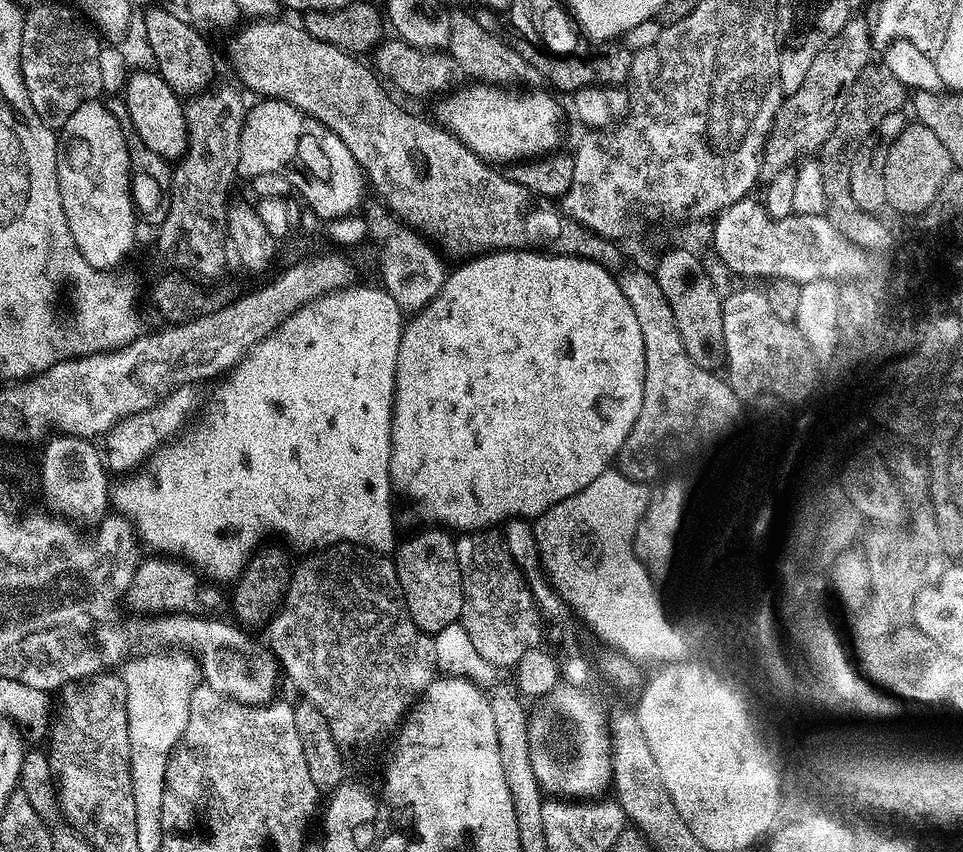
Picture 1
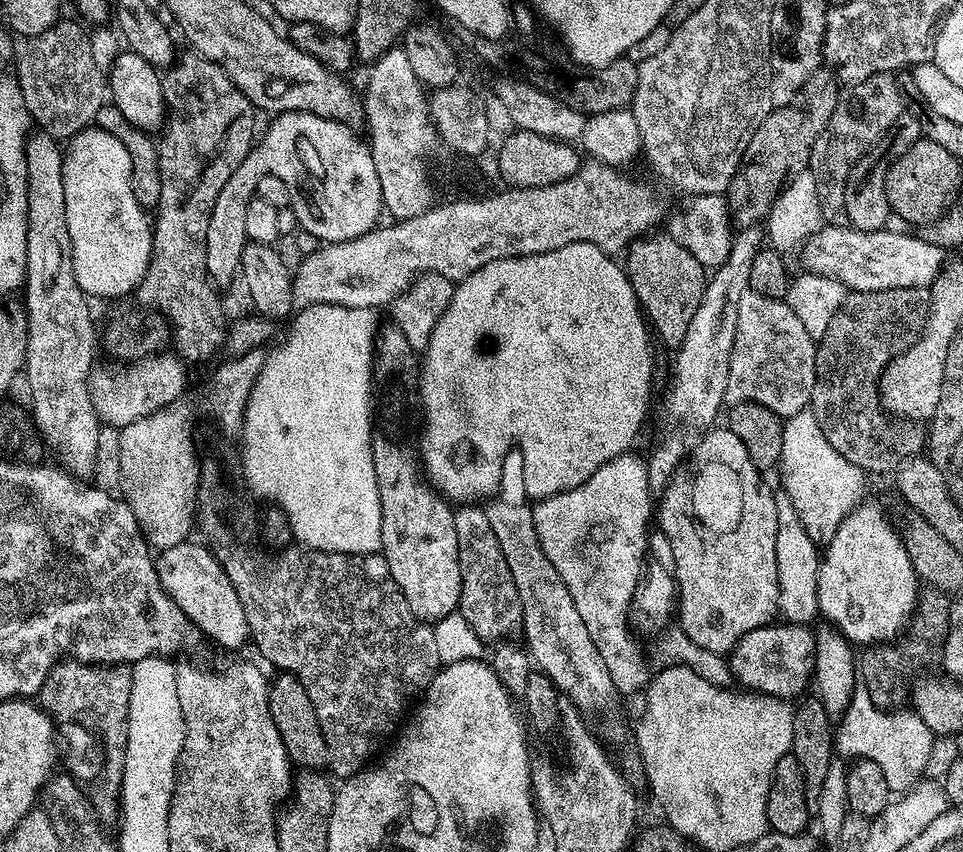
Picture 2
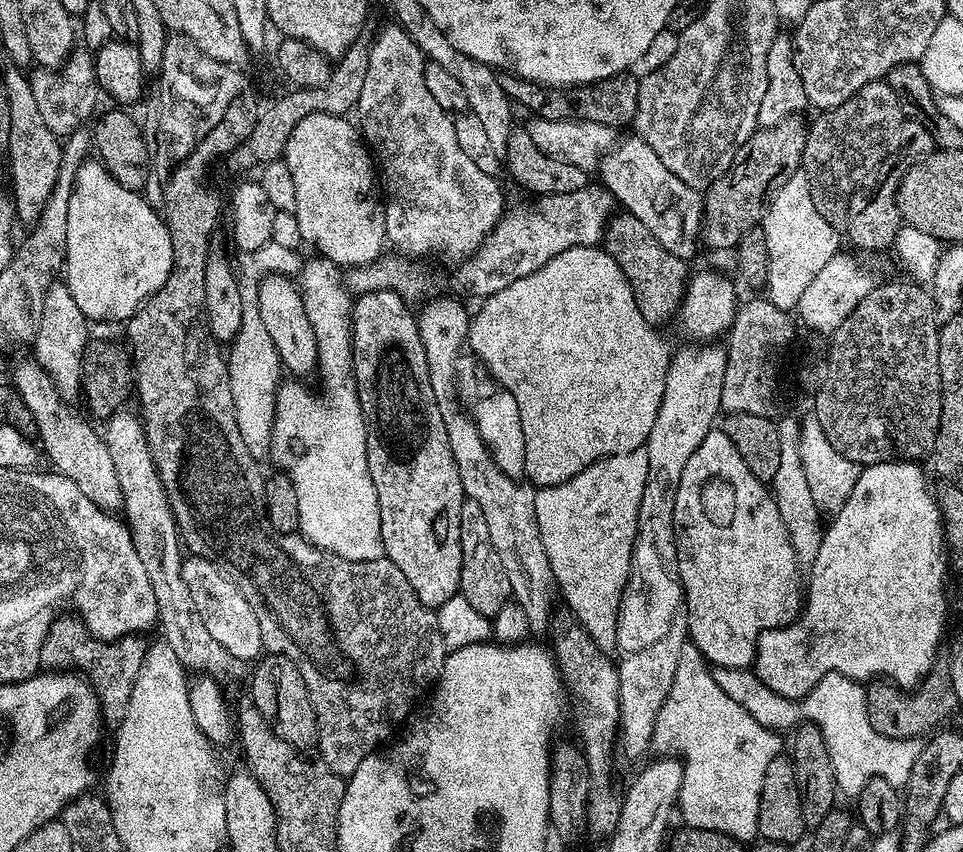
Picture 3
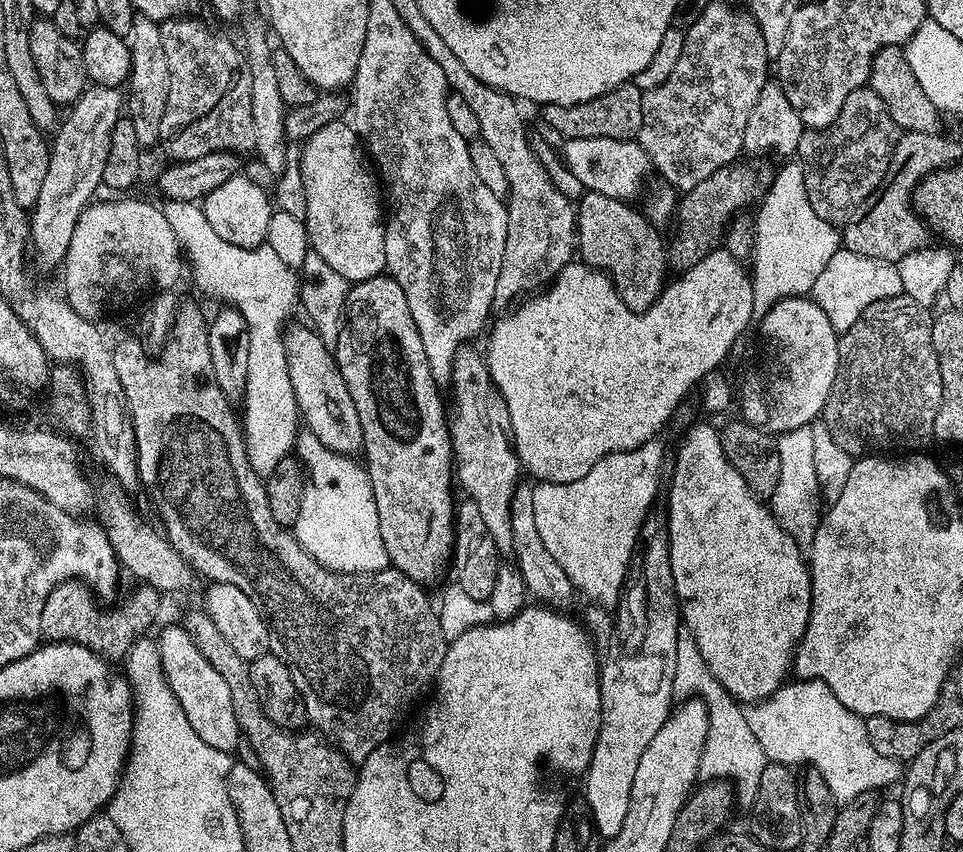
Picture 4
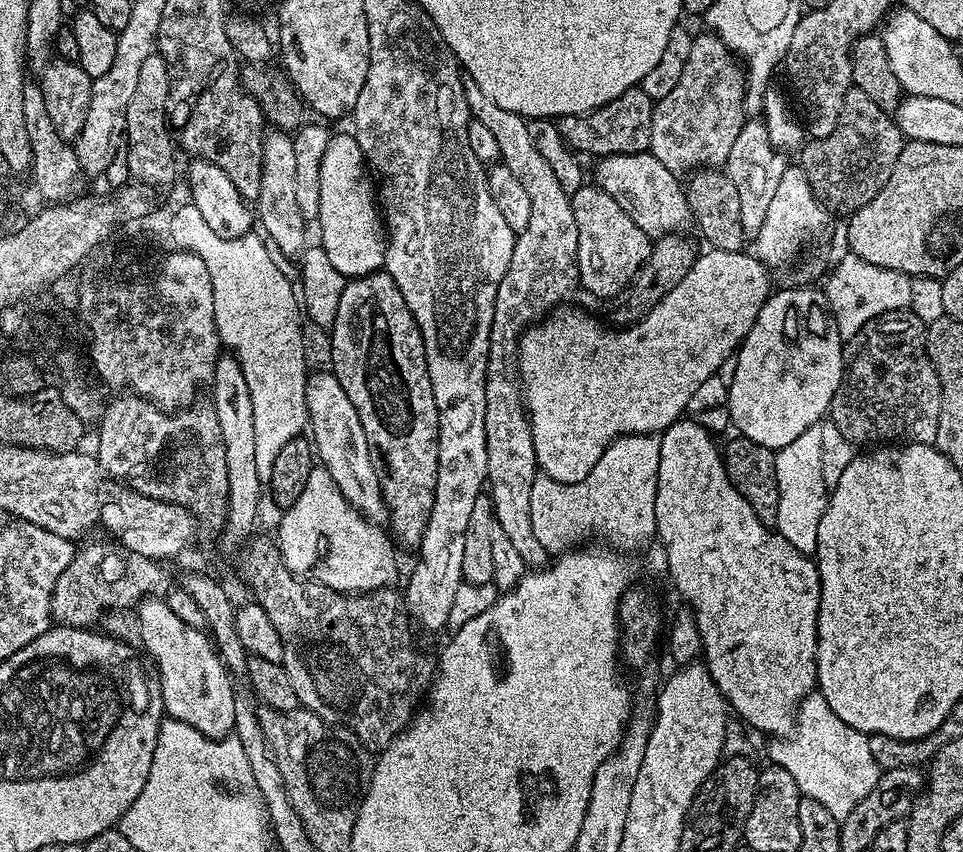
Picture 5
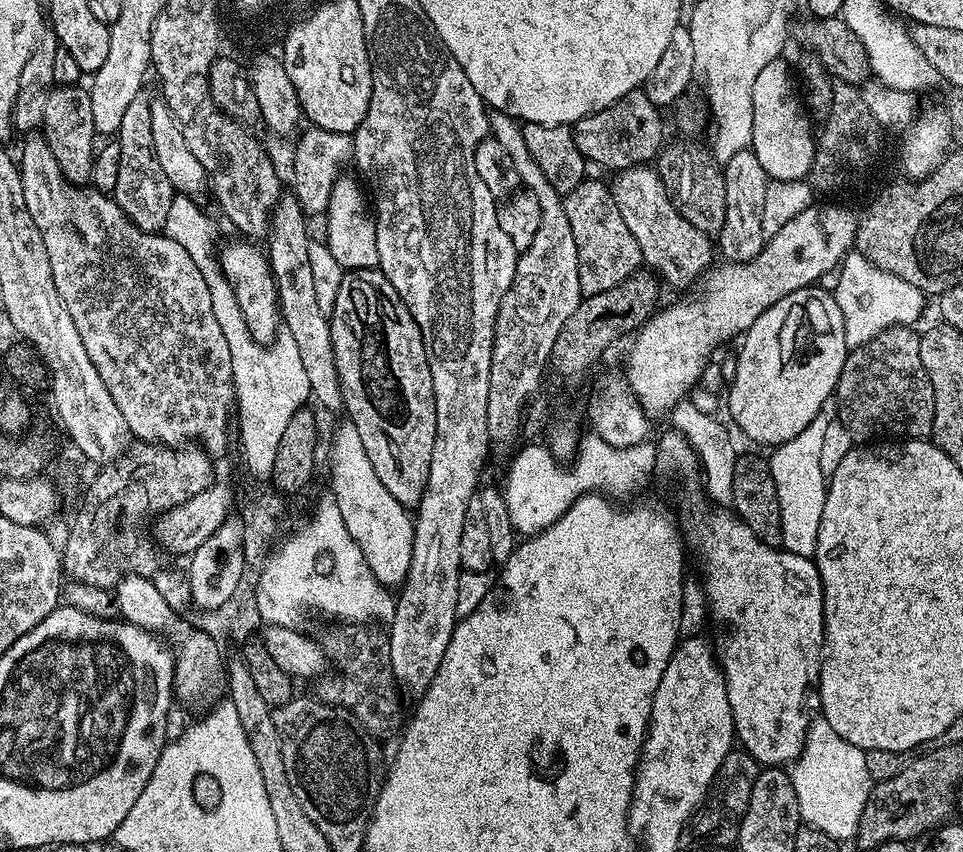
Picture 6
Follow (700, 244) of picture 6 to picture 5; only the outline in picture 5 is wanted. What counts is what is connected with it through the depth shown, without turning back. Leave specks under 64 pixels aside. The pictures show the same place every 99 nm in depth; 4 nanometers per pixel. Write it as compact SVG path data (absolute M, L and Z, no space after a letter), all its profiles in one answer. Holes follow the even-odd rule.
M651 151L638 154L614 154L601 156L595 161L596 187L606 190L636 225L649 238L670 236L683 233L684 227L690 224L688 198L685 189L678 181L677 173L666 170L658 158L652 156Z

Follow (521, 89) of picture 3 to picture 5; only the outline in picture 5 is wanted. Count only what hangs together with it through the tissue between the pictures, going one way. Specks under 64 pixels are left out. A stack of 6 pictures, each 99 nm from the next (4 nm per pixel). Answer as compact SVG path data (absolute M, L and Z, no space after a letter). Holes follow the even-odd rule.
M634 87L618 94L610 102L592 112L584 112L580 116L562 116L555 121L555 126L562 134L573 153L585 152L591 158L613 156L614 154L638 154L650 149L650 122L652 121L653 100Z

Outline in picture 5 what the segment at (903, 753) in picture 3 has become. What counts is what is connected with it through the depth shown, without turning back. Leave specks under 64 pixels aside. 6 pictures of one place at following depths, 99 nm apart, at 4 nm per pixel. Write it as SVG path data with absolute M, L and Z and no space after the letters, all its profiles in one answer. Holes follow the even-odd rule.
M814 690L796 710L796 723L790 738L772 738L767 741L768 756L775 767L787 770L798 782L801 797L822 802L836 820L842 821L874 790L882 771L870 754L870 742L865 733L854 730L830 710L830 702L819 690Z

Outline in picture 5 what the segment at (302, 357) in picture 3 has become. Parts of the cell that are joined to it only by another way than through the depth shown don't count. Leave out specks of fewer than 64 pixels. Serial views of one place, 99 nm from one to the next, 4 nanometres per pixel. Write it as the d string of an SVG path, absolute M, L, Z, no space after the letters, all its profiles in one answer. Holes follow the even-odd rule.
M330 370L313 371L306 382L306 410L310 425L310 439L319 463L334 478L342 498L350 502L364 519L380 526L388 519L388 507L380 489L380 473L372 447L368 445L366 430L362 430L362 418L354 410L354 402L342 390L342 382Z

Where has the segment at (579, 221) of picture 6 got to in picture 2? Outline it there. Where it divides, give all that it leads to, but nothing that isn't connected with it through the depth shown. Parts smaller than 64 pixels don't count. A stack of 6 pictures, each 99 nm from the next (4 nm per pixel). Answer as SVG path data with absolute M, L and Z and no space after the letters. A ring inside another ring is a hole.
M656 235L641 236L639 240L628 245L626 271L628 281L634 286L636 296L640 299L640 307L651 327L669 344L669 349L675 350L680 347L682 338L686 338L690 318L694 318L702 302L708 276L698 258L694 258L694 254L686 250L686 246L678 246L678 242L674 242L670 235Z

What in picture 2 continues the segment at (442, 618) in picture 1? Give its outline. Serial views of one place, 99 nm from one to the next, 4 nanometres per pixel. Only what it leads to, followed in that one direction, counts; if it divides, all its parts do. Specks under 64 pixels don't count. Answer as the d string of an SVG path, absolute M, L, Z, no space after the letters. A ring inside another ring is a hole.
M399 326L381 327L375 339L374 388L378 393L378 419L372 429L372 453L374 472L378 478L380 501L382 502L382 542L380 547L384 561L390 566L390 574L402 590L410 610L418 620L435 622L446 618L460 607L462 594L462 570L458 558L458 533L454 531L454 508L431 484L428 483L417 441L412 440L412 416L408 407L418 400L420 365L418 353L406 342Z

